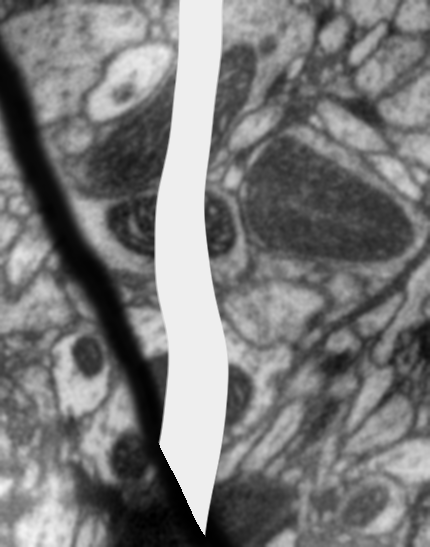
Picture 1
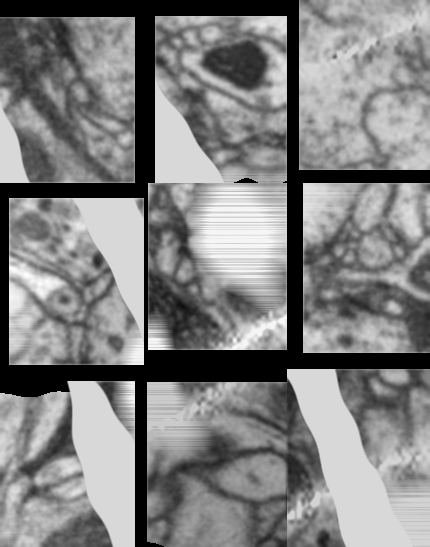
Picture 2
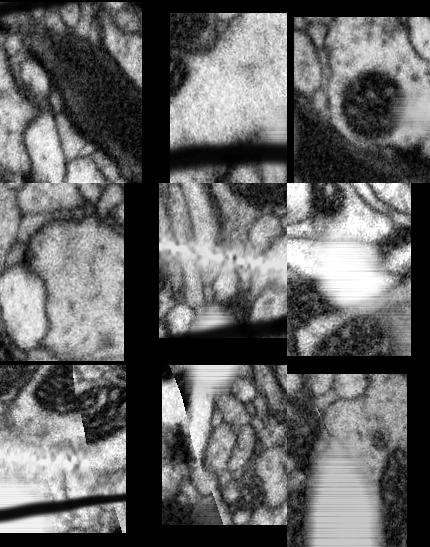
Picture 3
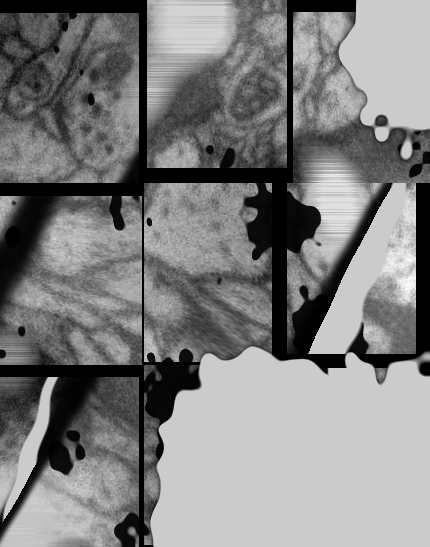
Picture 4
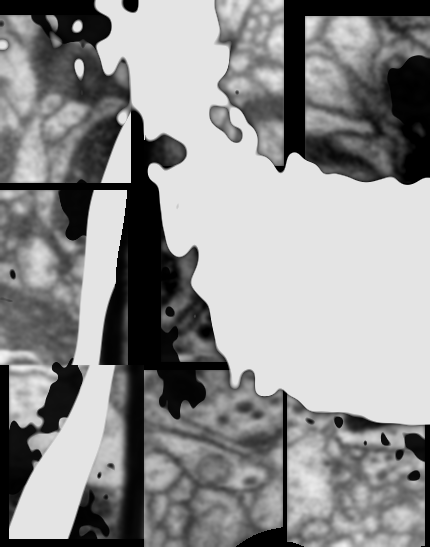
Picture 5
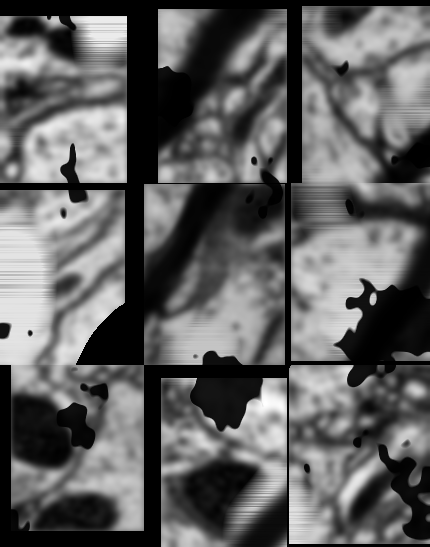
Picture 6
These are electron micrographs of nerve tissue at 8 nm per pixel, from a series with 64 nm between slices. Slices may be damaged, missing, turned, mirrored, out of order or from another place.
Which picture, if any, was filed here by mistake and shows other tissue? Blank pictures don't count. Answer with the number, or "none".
6

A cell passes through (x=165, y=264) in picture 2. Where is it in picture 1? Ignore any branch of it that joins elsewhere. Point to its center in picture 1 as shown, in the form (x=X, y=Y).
(x=252, y=130)

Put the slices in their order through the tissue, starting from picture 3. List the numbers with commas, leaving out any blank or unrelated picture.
3, 1, 5, 4, 2

